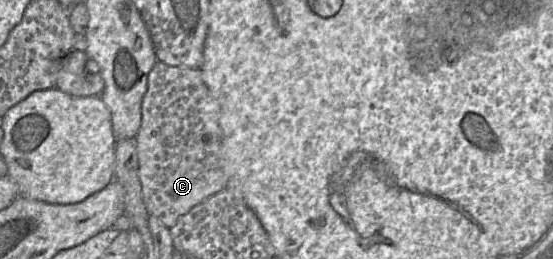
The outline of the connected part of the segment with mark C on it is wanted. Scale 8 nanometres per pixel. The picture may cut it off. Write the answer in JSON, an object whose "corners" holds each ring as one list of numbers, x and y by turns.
{"corners":[[157,60,148,74,147,90,144,94,141,105,141,124,135,136,138,154,138,176,141,183,142,200,149,215,155,216,168,229,172,228,180,216,186,214,194,206,205,201,212,195,226,188,227,176,223,169,223,160,221,158,221,146,223,133,219,124,220,106,211,95,207,85,202,79,202,74,199,68,188,68,170,66]]}

